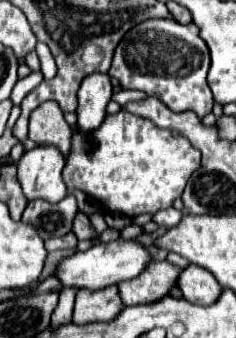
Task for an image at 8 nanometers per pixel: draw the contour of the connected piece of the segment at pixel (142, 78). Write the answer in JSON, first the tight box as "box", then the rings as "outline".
{"box":[108,18,214,118],"outline":[[[152,18],[136,24],[120,40],[108,74],[126,90],[146,92],[148,96],[160,98],[174,112],[192,110],[204,118],[214,106],[214,98],[206,82],[208,68],[210,52],[206,42],[198,36],[196,24],[182,26],[170,18]]]}

